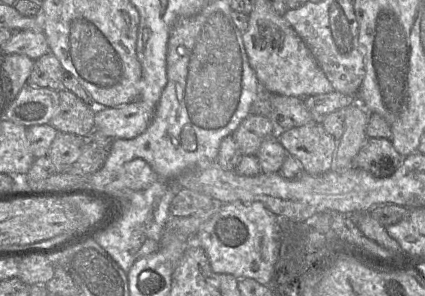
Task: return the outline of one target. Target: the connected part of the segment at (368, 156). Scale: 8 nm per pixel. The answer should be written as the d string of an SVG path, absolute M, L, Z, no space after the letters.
M367 138L353 161L353 167L363 169L377 178L386 178L398 169L402 159L391 140Z

